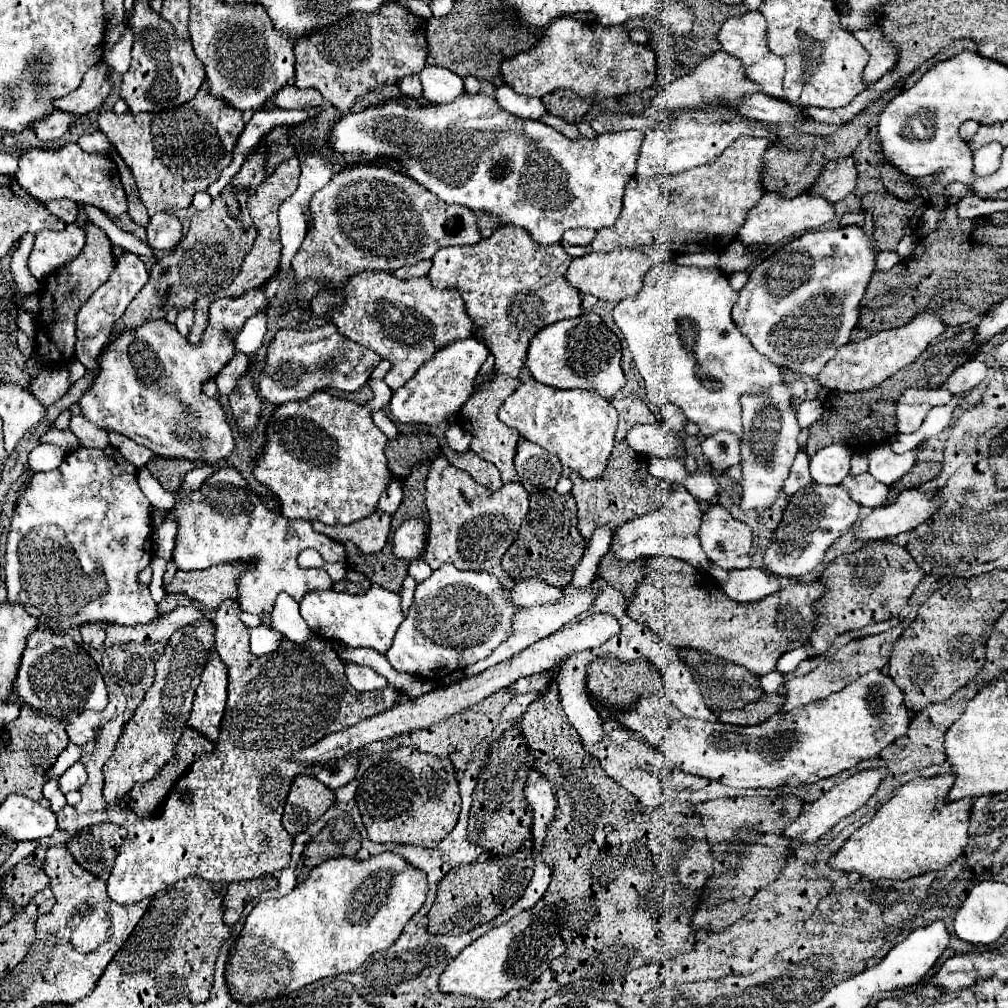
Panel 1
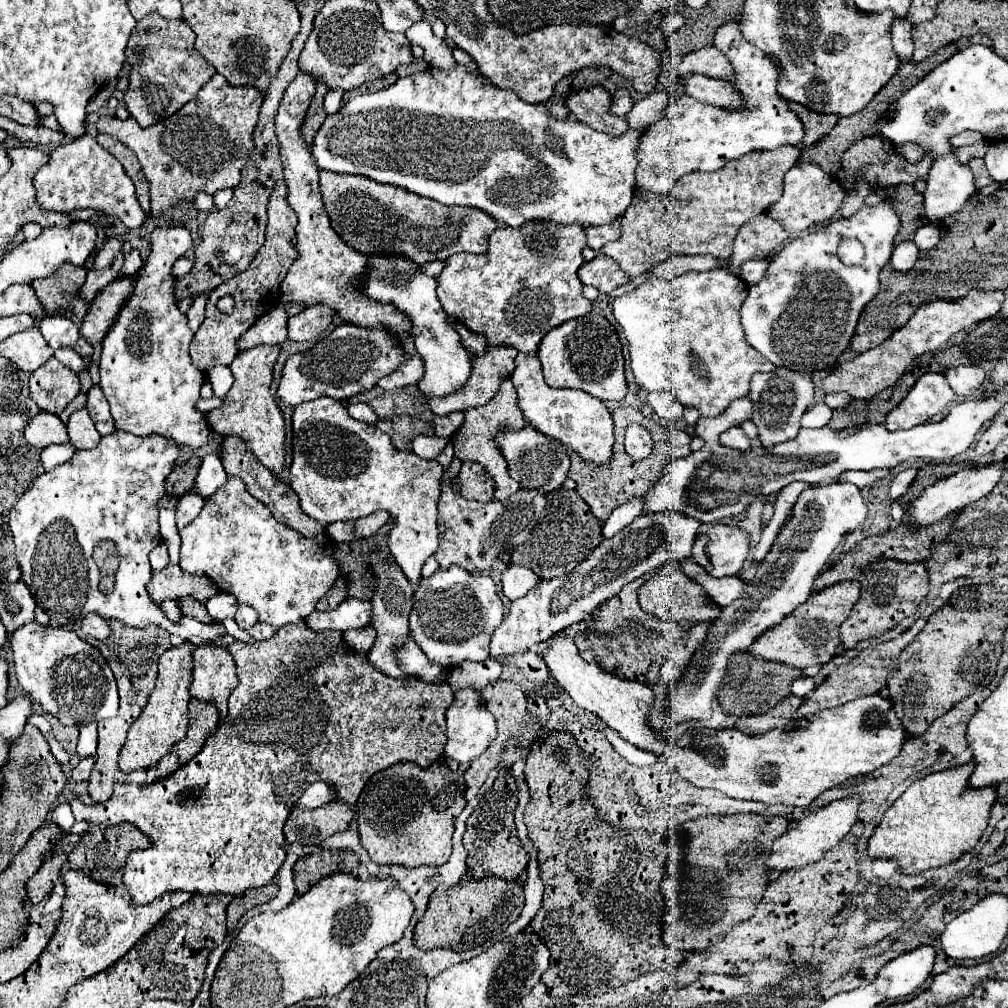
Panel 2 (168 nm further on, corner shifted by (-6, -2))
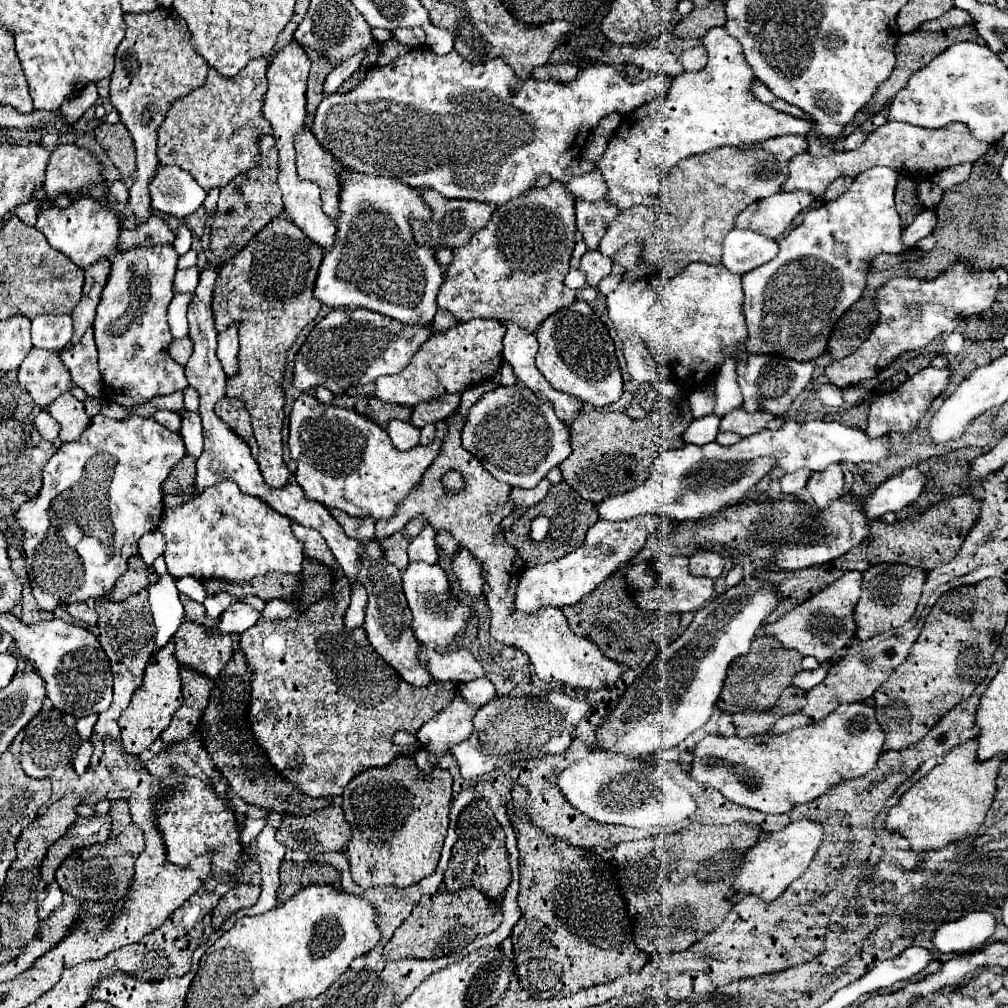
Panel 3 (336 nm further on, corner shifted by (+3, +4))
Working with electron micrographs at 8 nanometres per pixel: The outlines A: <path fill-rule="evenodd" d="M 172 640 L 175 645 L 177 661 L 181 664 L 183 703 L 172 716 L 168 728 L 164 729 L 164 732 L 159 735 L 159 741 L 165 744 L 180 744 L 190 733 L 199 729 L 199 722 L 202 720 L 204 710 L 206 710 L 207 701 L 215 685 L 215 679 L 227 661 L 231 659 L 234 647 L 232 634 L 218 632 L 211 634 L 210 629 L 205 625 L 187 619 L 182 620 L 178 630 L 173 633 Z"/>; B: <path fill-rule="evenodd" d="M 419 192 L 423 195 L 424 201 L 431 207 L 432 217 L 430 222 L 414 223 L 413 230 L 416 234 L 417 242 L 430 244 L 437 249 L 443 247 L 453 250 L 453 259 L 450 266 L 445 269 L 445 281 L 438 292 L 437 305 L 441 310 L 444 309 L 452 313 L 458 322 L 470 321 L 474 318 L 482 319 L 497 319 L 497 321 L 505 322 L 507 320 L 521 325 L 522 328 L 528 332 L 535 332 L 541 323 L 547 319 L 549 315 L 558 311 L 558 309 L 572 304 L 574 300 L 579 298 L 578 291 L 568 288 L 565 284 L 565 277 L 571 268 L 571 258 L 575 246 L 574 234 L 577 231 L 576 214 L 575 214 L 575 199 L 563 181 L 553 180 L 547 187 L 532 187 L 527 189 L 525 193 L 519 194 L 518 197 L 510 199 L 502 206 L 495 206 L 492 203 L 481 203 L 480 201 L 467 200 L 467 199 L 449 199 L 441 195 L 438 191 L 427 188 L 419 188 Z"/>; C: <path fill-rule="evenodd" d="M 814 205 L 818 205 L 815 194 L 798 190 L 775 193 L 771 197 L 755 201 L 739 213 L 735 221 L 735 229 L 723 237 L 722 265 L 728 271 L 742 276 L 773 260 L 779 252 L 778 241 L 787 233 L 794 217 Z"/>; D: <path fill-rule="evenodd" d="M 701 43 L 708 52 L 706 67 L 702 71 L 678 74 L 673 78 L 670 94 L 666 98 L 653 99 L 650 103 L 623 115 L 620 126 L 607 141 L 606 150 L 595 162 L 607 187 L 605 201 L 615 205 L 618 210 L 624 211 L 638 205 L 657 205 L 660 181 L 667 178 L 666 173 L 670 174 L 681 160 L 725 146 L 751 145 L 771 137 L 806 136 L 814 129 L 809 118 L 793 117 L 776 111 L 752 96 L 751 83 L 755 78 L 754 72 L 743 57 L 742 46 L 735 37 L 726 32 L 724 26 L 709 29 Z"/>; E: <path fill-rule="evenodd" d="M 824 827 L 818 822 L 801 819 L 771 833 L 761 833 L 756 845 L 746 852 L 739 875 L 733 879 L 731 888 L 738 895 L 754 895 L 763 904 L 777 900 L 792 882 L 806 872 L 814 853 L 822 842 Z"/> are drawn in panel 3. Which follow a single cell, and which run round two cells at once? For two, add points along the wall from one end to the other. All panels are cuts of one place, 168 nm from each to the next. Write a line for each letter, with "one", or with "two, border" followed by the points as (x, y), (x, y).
A: two, border (181, 665), (190, 665), (214, 680)
B: two, border (496, 206), (480, 230), (463, 245), (452, 249)
C: two, border (735, 228), (756, 230), (777, 241)
D: one
E: one

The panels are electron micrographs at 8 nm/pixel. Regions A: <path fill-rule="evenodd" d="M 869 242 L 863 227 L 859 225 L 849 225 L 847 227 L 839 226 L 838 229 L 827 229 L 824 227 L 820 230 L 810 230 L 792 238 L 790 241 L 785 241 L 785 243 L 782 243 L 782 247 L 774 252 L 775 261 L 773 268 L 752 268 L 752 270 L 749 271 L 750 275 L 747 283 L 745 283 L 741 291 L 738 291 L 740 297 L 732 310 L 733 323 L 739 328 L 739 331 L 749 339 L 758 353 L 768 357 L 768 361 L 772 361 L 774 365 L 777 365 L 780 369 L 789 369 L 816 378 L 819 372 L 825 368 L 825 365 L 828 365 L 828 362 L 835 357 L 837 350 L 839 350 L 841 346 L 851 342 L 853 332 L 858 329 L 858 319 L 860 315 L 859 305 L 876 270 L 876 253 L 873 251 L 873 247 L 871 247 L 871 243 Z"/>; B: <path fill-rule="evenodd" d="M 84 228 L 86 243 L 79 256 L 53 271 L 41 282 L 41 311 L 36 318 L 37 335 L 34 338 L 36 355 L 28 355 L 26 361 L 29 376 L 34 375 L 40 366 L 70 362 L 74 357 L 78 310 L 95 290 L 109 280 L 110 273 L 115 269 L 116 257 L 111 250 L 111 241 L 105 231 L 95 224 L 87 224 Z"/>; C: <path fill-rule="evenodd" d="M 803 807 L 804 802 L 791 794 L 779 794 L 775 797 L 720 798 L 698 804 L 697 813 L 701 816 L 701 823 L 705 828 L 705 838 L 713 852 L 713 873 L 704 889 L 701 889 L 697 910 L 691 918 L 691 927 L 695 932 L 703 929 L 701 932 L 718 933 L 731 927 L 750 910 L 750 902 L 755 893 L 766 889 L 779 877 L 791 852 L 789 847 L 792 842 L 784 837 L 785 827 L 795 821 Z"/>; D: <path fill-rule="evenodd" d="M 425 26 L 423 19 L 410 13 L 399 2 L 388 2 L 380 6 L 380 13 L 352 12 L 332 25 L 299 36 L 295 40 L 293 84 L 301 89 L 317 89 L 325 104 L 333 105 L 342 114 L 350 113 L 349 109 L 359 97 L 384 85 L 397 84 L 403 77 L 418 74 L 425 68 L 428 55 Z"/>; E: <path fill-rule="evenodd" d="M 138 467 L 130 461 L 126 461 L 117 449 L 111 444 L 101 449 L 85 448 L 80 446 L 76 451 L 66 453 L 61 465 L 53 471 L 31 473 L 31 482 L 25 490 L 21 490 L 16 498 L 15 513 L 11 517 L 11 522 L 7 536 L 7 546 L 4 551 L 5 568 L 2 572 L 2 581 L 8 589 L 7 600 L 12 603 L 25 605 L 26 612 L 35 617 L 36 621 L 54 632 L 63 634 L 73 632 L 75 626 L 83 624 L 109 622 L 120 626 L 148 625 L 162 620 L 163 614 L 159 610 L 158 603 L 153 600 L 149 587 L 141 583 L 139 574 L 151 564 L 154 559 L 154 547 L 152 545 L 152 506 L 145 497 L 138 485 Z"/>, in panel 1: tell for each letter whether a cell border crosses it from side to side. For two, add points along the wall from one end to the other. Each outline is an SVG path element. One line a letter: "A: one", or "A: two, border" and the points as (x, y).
A: one
B: one
C: one
D: one
E: one

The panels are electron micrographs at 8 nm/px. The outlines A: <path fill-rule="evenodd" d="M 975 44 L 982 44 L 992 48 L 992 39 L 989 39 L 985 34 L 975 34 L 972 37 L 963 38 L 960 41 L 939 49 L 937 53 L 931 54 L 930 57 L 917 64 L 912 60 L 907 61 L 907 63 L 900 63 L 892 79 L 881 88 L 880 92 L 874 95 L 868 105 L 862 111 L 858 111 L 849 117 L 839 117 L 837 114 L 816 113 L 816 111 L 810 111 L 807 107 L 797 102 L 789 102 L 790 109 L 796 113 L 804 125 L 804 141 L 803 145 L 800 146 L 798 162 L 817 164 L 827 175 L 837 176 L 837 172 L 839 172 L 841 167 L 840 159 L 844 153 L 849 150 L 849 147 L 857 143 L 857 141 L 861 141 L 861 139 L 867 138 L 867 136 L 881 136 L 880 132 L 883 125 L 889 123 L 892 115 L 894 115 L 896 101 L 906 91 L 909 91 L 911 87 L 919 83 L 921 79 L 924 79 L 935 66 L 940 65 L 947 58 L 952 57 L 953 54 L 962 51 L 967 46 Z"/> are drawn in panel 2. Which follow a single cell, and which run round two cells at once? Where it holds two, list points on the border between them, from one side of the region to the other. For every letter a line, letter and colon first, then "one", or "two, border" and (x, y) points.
A: two, border (840, 117), (830, 130), (817, 141), (803, 145)

